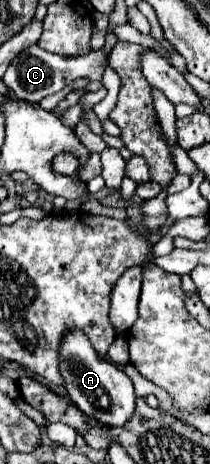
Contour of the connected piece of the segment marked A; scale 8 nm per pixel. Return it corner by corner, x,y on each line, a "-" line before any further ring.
66,330
62,340
64,342
58,350
60,374
62,374
62,380
66,382
66,392
70,400
84,414
90,414
92,418
96,418
98,422
104,422
106,426
124,426
132,418
134,406
136,406
132,380
114,362
100,358
98,352
92,348
90,340
86,340
86,334
82,334
82,330

